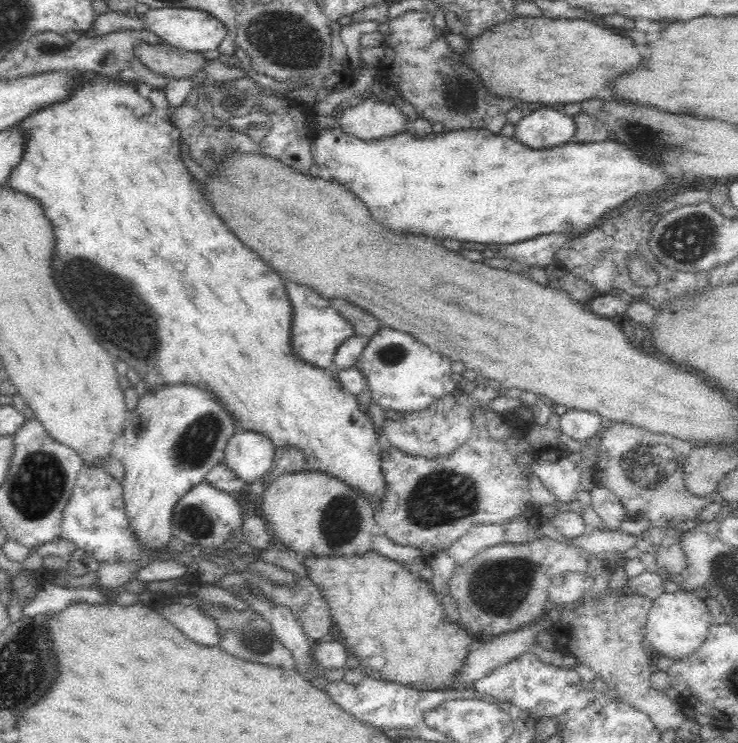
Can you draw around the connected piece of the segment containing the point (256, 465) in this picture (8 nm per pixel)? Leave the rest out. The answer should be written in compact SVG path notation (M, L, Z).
M236 428L224 450L224 466L246 484L264 478L276 458L276 448L266 436L240 428Z

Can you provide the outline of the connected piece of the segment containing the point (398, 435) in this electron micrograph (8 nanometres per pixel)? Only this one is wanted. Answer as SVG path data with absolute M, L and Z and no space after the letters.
M482 380L484 382L484 402L474 398L472 386L470 388L456 388L452 394L444 396L442 400L436 400L434 404L430 404L424 410L418 412L406 412L402 414L402 418L398 420L386 420L382 424L382 432L384 432L384 444L392 446L392 448L400 448L404 454L410 456L420 456L420 458L438 458L438 456L450 456L452 452L456 452L456 448L460 448L472 434L472 412L484 404L484 410L488 410L488 434L496 440L496 442L506 442L510 438L514 440L524 440L528 436L528 432L532 430L532 426L536 424L536 420L532 418L530 422L520 420L520 416L504 416L496 414L494 410L490 410L490 402L494 398L498 398L498 386Z

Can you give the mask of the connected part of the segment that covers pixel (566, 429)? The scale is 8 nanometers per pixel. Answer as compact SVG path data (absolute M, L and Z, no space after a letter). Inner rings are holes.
M568 410L560 418L560 432L576 442L588 442L596 434L604 432L604 418L592 412L582 410Z

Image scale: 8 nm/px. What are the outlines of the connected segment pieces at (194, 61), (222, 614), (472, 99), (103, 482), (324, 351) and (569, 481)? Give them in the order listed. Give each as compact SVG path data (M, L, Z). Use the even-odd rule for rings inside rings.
M136 40L134 56L152 72L166 76L166 78L186 78L194 76L196 72L206 68L206 58L196 52L178 50L174 46L168 46L166 42L160 44L148 44L144 40Z
M198 598L198 602L202 604L198 610L204 616L210 616L216 624L216 646L220 646L224 652L228 652L230 656L236 656L240 660L246 662L258 662L258 664L266 664L272 668L286 668L286 670L294 670L294 654L278 640L278 636L272 632L272 624L260 616L254 614L252 610L234 610L230 606L224 604L212 604L212 602L202 602Z
M404 12L398 18L392 18L390 22L390 38L386 40L386 46L392 48L392 52L396 54L394 60L390 62L390 68L386 70L386 78L400 88L402 98L406 102L410 102L416 108L416 114L420 118L428 118L430 122L442 122L444 130L456 130L456 128L486 128L492 130L496 134L502 132L502 128L506 126L506 112L516 108L518 100L510 100L510 98L496 98L492 94L486 92L486 88L480 84L480 78L468 70L464 64L460 66L456 62L458 54L448 46L448 42L444 40L444 34L436 24L434 24L434 16L430 12Z
M84 466L74 482L70 502L62 514L62 536L60 540L68 540L76 544L76 548L88 550L88 554L98 562L116 562L142 558L142 550L126 522L122 486L108 474L102 466Z
M286 282L290 302L294 306L294 324L292 324L292 346L296 354L320 368L334 368L334 356L338 348L348 342L356 334L354 326L316 290L308 286L300 286L296 282Z
M546 450L538 454L538 460L530 466L528 474L540 478L542 486L546 486L562 504L570 504L578 500L580 484L582 484L582 470L568 458L568 450Z

